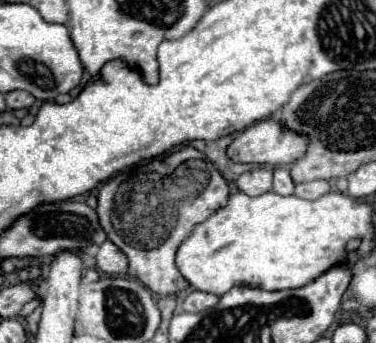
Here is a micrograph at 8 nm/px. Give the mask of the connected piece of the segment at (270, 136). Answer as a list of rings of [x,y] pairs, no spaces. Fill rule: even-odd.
[[[267,118],[261,122],[255,122],[247,130],[243,130],[233,144],[227,148],[227,156],[233,162],[245,162],[245,164],[271,164],[271,166],[287,166],[293,164],[303,156],[303,150],[307,150],[307,138],[303,134],[291,134],[291,130],[283,130],[283,124]]]

